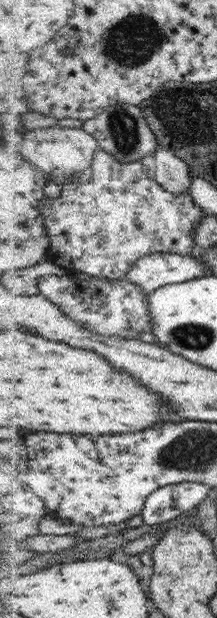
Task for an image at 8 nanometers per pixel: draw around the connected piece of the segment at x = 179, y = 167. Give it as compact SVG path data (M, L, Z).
M160 147L153 156L157 165L156 179L164 188L180 194L192 191L194 180L190 177L188 162L170 148Z

